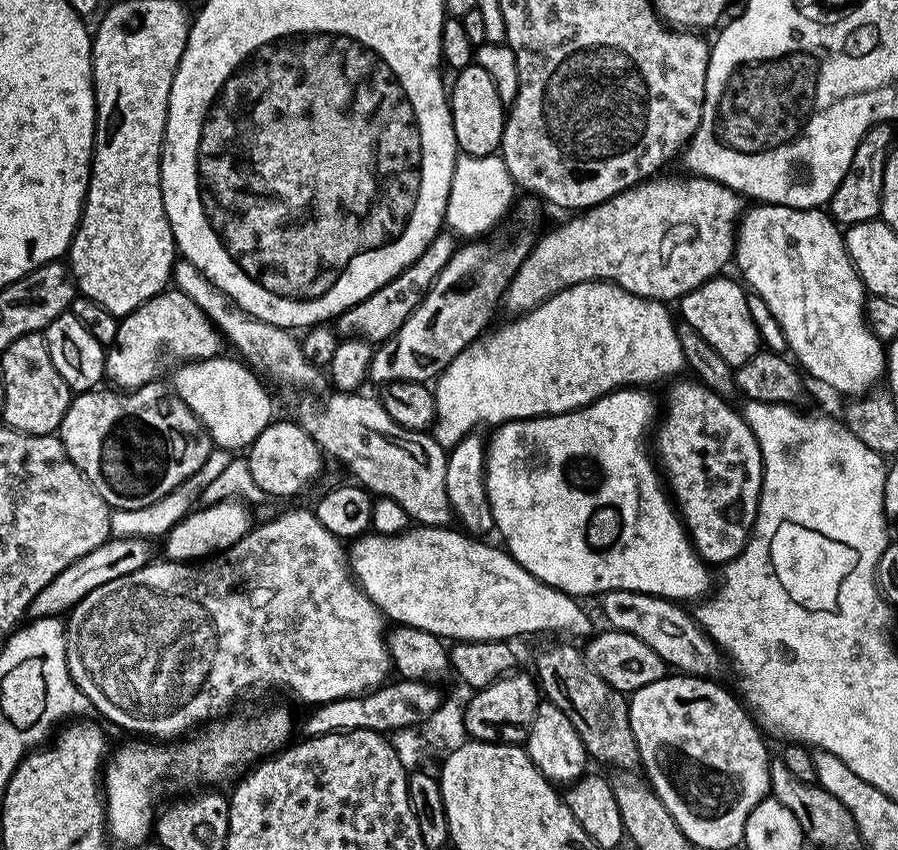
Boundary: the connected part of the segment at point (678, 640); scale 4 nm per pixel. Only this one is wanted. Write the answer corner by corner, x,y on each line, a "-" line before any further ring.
605,592
604,616
617,632
629,632
634,638
642,638
650,650
654,650
664,659
669,669
680,674
719,677
721,649
716,647
711,636
705,634
703,628
696,623
696,617
687,607
662,596
651,596
645,592

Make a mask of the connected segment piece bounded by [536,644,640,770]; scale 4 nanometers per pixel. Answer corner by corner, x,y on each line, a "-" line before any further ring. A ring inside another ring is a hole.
552,644
544,648
536,656
536,668
540,671
538,684
546,697
547,703
558,706
570,722
574,722
574,730
578,730
578,738
582,738
584,748
589,757
600,764
609,764
612,770
636,770
640,768
638,742
634,742
634,730
630,730
630,714
625,693
614,690
590,666
586,666
586,658
579,647
572,644

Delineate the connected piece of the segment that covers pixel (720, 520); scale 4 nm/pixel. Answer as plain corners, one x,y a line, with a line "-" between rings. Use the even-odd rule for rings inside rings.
687,379
667,385
665,408
654,428
654,456
696,553
709,566
723,566
736,559
752,535
764,463
743,415
699,380

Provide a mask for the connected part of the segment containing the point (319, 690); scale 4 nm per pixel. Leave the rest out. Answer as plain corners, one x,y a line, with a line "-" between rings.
304,508
284,512
277,520
259,524
222,554
199,562
161,559
161,564
153,562
142,570
134,570
134,574
126,574
126,578
114,578
114,582
106,582
98,586
98,590
90,590
86,598
79,600
70,609
66,616
68,669
72,681
82,690
82,694
86,694
89,705
95,711
97,708
110,723
132,732
128,734
139,734
144,738
180,738
205,722
223,717
224,708
230,707
251,684
256,688
281,688
307,706
319,706
347,696
363,696
381,687
393,675
394,665
388,652
386,627
384,628
385,617
353,580
345,545
339,538
330,534
330,530
322,526
322,522
318,522
315,511
308,509
307,512

